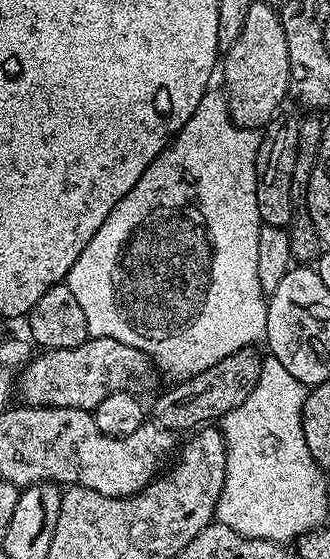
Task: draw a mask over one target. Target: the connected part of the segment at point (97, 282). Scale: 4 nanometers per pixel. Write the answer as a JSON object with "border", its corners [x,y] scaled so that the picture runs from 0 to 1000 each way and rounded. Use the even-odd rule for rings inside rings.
{"border":[[[642,156],[612,170],[612,184],[588,199],[588,206],[564,218],[542,238],[521,247],[479,279],[430,306],[430,320],[382,342],[382,349],[321,385],[321,399],[297,406],[285,428],[261,435],[261,449],[236,456],[224,478],[212,478],[200,508],[224,521],[224,535],[248,547],[261,564],[261,585],[270,605],[330,603],[358,606],[358,614],[385,614],[394,621],[418,621],[445,639],[461,640],[464,655],[485,660],[521,678],[555,678],[600,671],[624,658],[642,657],[664,644],[697,637],[724,624],[773,619],[776,610],[803,608],[806,564],[812,542],[806,526],[782,499],[782,420],[794,401],[782,385],[782,349],[776,347],[776,274],[788,267],[791,240],[770,231],[736,231],[703,218],[691,204],[691,177],[676,157]]]}

